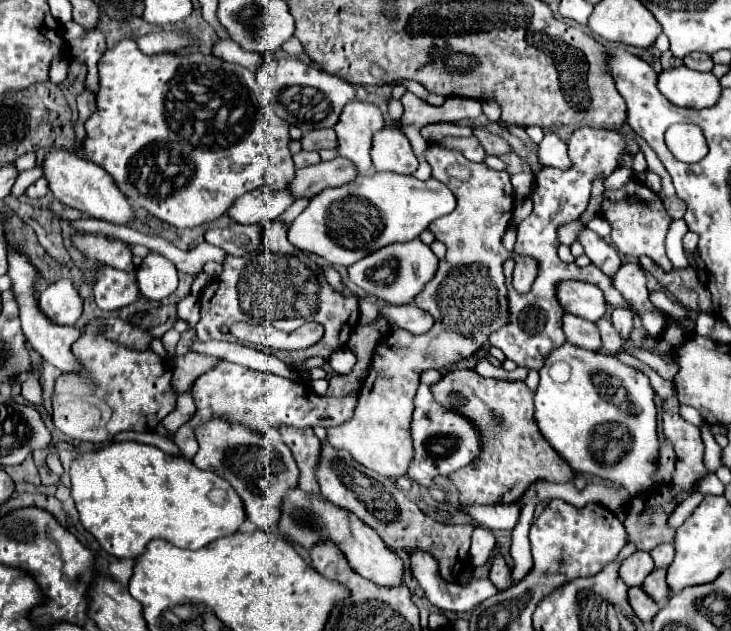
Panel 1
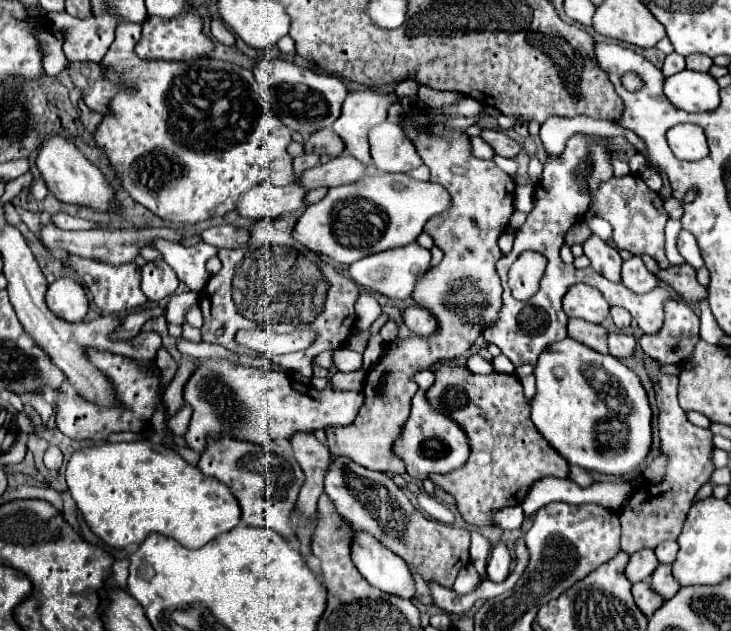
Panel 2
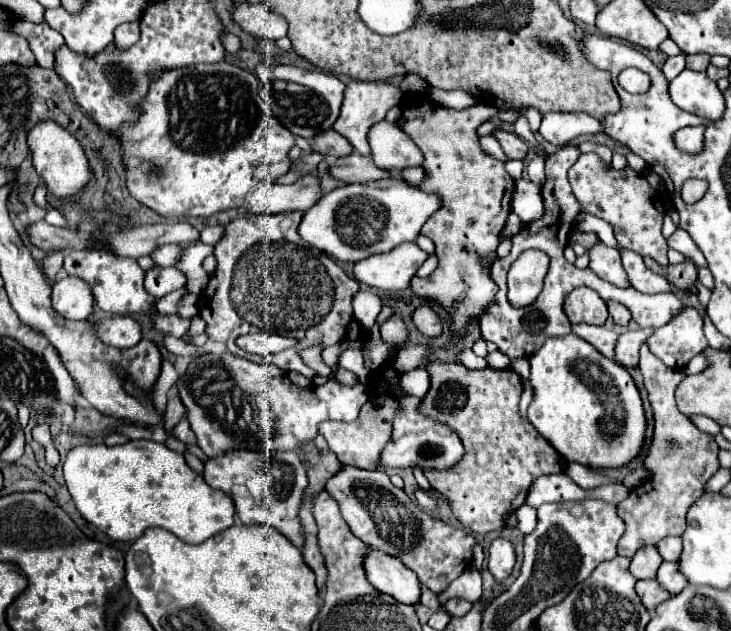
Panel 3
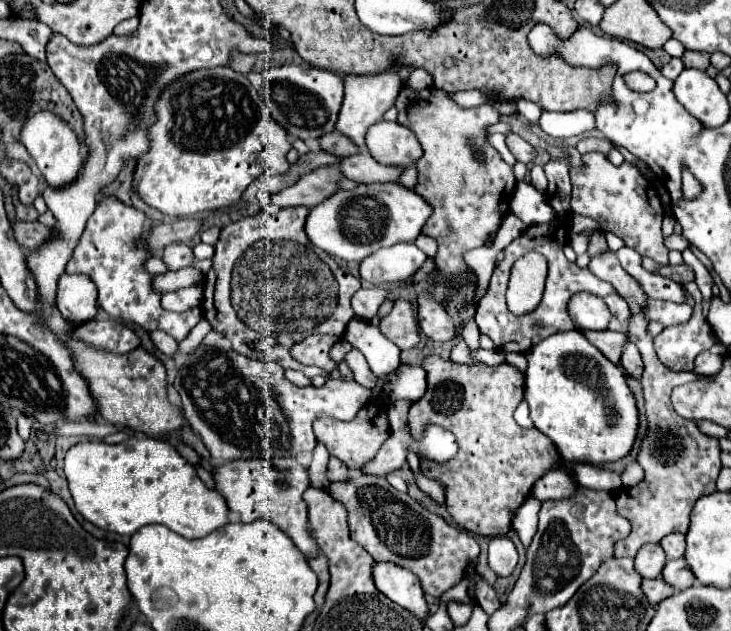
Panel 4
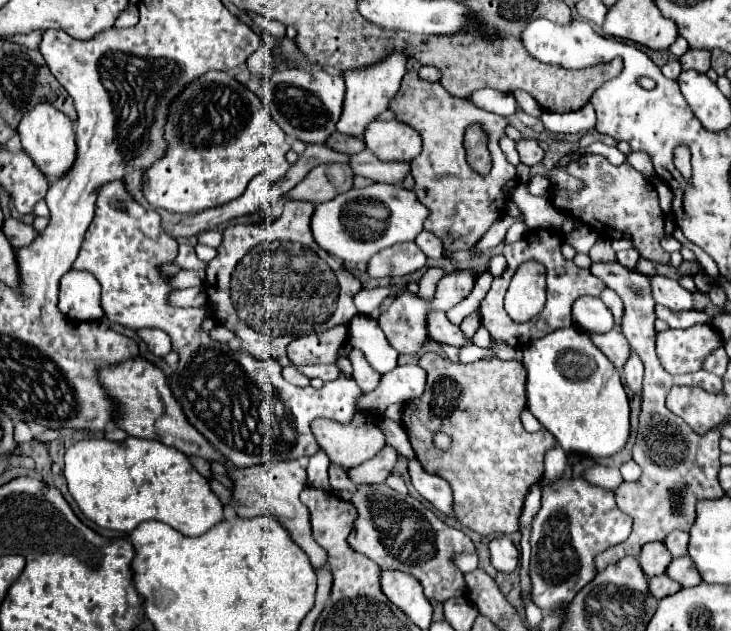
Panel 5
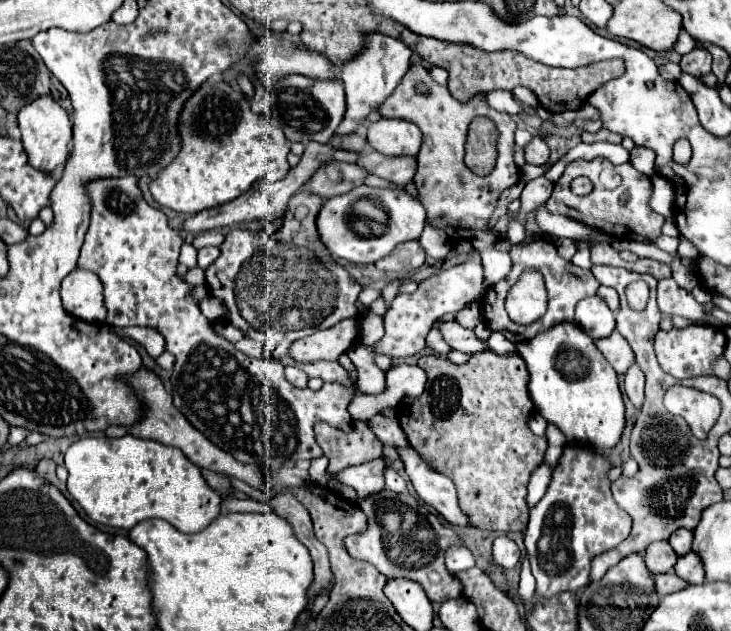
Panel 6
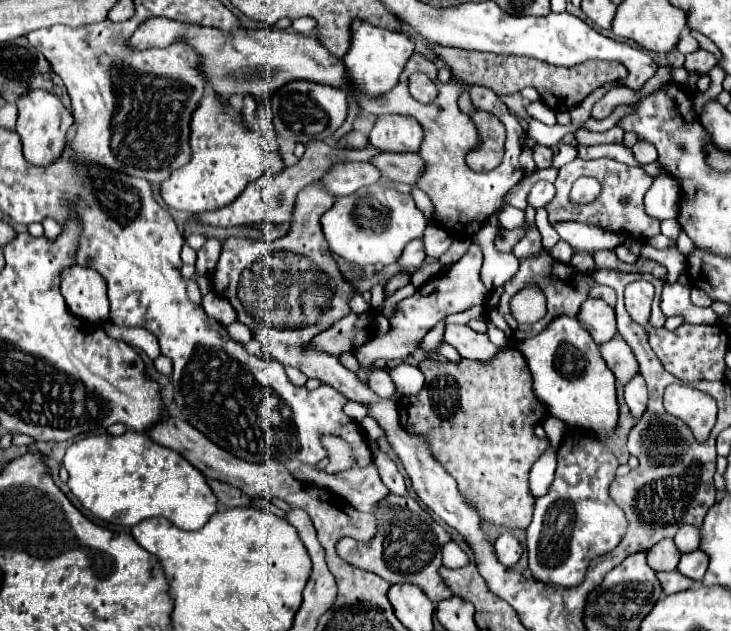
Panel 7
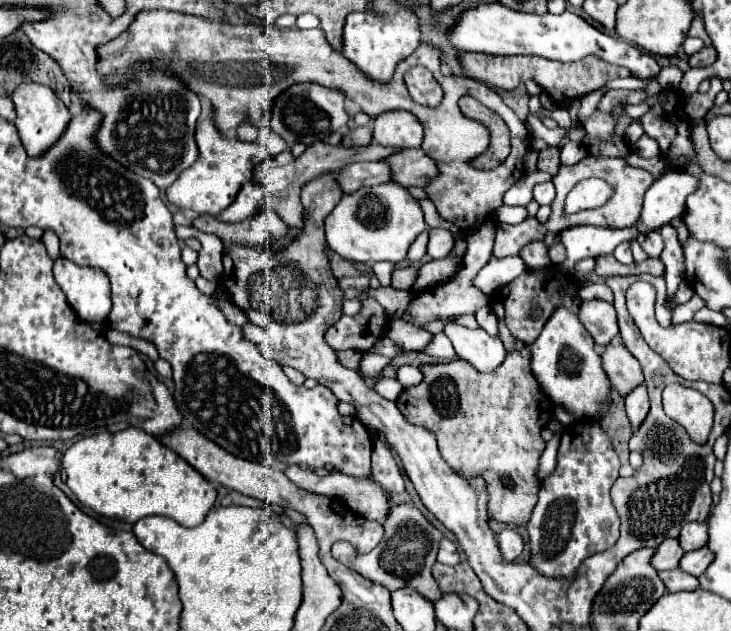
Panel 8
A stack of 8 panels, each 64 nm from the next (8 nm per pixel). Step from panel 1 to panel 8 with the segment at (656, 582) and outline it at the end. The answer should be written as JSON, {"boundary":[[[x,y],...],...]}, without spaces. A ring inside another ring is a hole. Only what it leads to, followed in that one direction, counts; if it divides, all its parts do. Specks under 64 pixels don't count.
{"boundary":[[[698,548],[694,552],[686,552],[680,560],[680,568],[692,576],[702,576],[708,564],[714,560],[714,554],[708,548]]]}

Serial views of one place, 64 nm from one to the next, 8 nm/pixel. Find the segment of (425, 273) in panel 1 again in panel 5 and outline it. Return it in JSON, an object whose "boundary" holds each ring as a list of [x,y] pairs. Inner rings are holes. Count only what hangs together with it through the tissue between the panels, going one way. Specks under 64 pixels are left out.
{"boundary":[[[414,242],[394,244],[392,248],[386,248],[378,254],[374,254],[368,262],[368,276],[380,278],[380,276],[406,276],[416,270],[420,270],[426,264],[426,254],[418,250]]]}

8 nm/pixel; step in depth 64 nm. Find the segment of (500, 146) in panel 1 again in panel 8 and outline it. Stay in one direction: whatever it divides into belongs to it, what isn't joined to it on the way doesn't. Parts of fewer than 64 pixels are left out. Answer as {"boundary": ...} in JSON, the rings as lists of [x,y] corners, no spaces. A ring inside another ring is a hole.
{"boundary":[[[544,148],[538,152],[538,170],[544,170],[548,174],[556,174],[560,166],[560,152],[558,148]]]}

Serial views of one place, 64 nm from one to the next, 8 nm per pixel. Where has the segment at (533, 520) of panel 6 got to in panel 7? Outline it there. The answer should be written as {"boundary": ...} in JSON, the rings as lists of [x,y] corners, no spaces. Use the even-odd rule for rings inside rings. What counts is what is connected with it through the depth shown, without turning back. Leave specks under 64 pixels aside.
{"boundary":[[[566,430],[566,438],[558,448],[554,482],[548,494],[536,500],[534,516],[526,530],[528,562],[536,580],[564,588],[578,586],[586,576],[590,560],[620,544],[628,528],[628,518],[608,494],[616,468],[616,456],[598,438]]]}

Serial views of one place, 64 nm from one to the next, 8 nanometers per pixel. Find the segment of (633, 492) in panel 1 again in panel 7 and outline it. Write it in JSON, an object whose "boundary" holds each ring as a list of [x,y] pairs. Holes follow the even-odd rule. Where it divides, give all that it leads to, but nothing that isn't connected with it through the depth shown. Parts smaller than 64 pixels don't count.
{"boundary":[[[558,316],[538,336],[518,342],[516,348],[524,354],[532,372],[534,396],[546,406],[550,416],[562,420],[568,428],[584,430],[600,440],[616,430],[620,416],[616,376],[600,356],[598,344],[576,318]]]}

